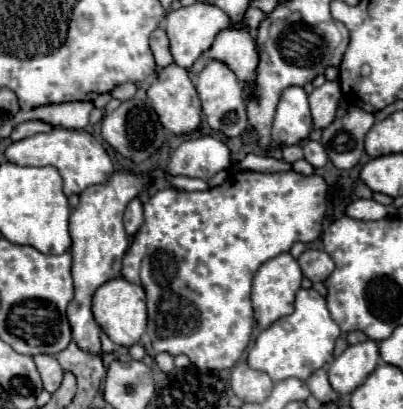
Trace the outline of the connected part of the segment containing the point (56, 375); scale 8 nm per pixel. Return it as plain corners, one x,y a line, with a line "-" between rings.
36,355
34,363
38,367
38,373
42,375
44,389
54,393
60,387
62,379
64,379
64,369
56,361
56,357
52,357
52,355

